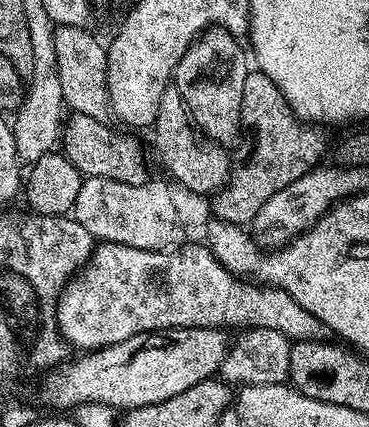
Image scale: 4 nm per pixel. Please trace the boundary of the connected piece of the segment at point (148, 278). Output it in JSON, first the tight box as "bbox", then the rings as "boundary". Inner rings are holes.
{"bbox":[57,243,329,350],"boundary":[[[96,243],[91,259],[59,296],[57,322],[59,332],[72,349],[94,350],[121,342],[142,332],[162,332],[165,328],[221,328],[248,330],[268,327],[279,331],[291,342],[301,340],[326,341],[329,329],[305,310],[285,290],[264,286],[235,276],[202,243],[176,247],[165,252],[137,250],[124,244]]]}

